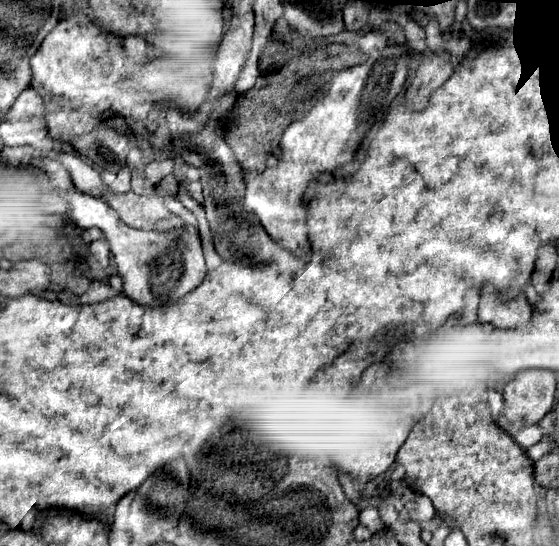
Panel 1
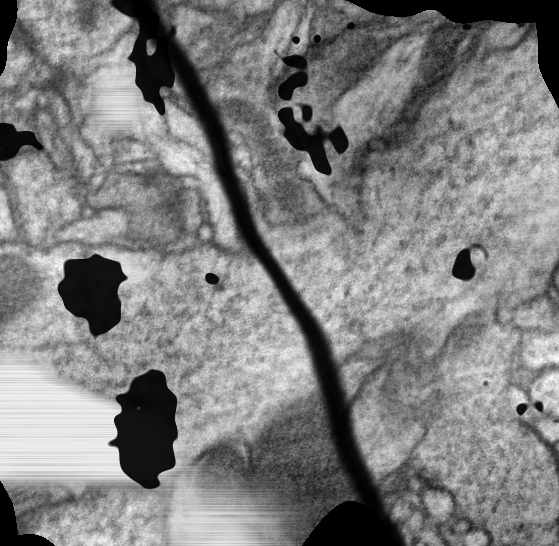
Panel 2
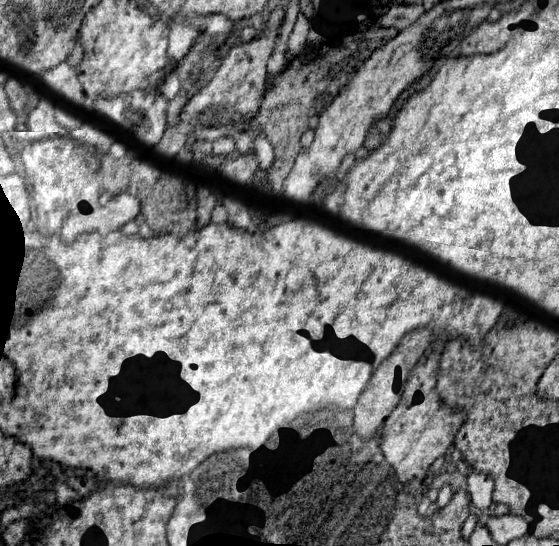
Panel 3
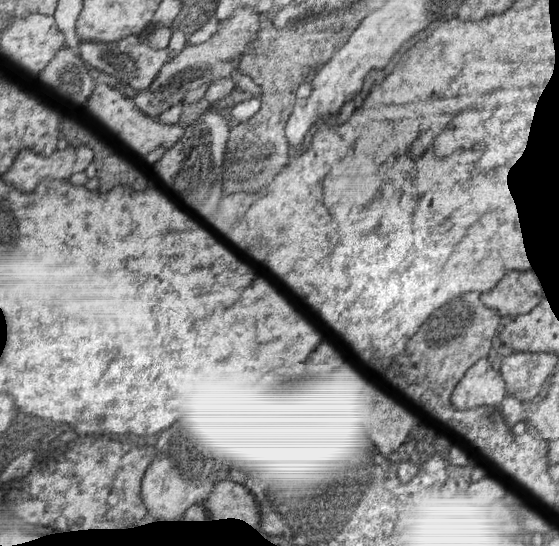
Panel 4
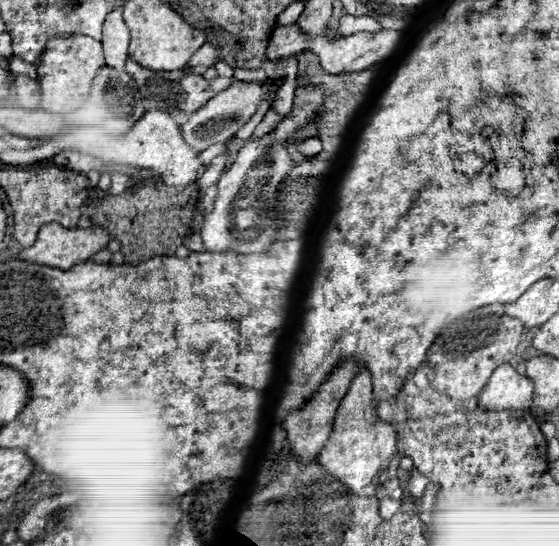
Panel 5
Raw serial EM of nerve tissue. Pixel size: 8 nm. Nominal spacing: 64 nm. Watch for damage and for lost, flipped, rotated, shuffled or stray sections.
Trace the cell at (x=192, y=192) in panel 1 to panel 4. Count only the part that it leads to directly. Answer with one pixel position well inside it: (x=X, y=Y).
(x=244, y=111)

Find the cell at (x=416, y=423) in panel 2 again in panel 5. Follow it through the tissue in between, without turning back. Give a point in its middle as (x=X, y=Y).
(x=363, y=444)

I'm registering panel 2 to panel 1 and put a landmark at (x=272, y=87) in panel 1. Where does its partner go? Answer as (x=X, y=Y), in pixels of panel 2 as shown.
(x=324, y=57)

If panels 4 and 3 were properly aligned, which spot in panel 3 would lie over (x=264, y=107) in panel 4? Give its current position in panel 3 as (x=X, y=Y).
(x=265, y=159)

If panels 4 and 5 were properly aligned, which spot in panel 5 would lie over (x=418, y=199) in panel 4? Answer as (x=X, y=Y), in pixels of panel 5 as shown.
(x=441, y=210)

